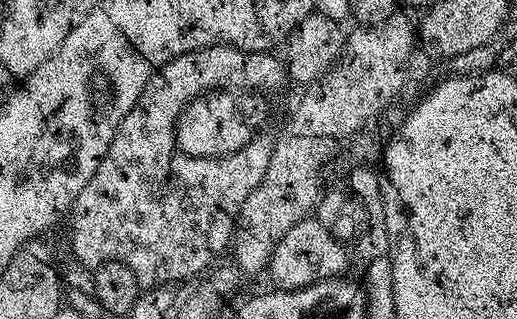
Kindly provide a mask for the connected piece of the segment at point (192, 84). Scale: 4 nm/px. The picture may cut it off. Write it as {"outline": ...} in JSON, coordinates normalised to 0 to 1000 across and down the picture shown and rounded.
{"outline":[[[404,144],[393,157],[368,163],[356,176],[333,185],[323,207],[313,210],[300,232],[280,288],[271,301],[267,329],[255,339],[255,351],[248,351],[248,364],[232,389],[232,401],[224,414],[224,426],[217,439],[217,451],[209,464],[201,502],[193,508],[193,527],[186,533],[178,552],[178,564],[162,589],[162,602],[155,602],[155,614],[143,630],[139,680],[133,687],[133,696],[137,693],[135,708],[143,718],[135,734],[135,759],[143,768],[145,803],[151,806],[145,812],[157,831],[168,840],[188,840],[199,834],[205,821],[248,828],[248,840],[255,840],[255,853],[263,853],[263,878],[269,900],[282,903],[282,897],[321,897],[327,884],[352,884],[358,871],[379,868],[381,859],[387,859],[385,865],[397,862],[416,831],[418,815],[414,809],[426,806],[435,784],[439,793],[441,774],[455,743],[456,699],[462,693],[480,614],[515,558],[532,448],[528,442],[520,445],[513,426],[501,426],[489,433],[468,470],[437,483],[431,495],[373,495],[371,489],[354,483],[352,467],[344,461],[340,386],[366,320],[389,310],[408,288],[427,282],[437,288],[516,288],[515,282],[542,279],[551,257],[557,257],[557,235],[547,185],[540,172],[536,182],[534,172],[536,166],[509,163],[505,157],[466,157],[455,144]]]}

